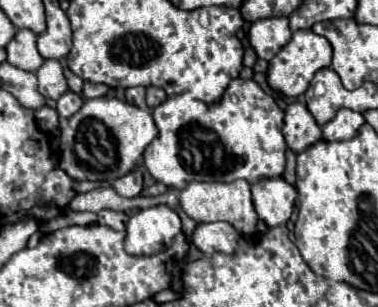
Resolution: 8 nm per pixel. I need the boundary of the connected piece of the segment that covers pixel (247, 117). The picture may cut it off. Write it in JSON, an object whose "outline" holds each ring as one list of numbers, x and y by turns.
{"outline":[[235,78,229,82,221,100,217,102,201,102,189,98,187,94,169,96,163,104,153,108,153,120,159,130,159,136,145,148,143,158,149,174,167,184,169,188,183,190,193,180,203,182,233,182,239,178,245,180,261,180,261,178,277,178,285,170,285,150,287,142,283,136,283,118,285,112,277,106,271,94,263,92,255,80]]}

